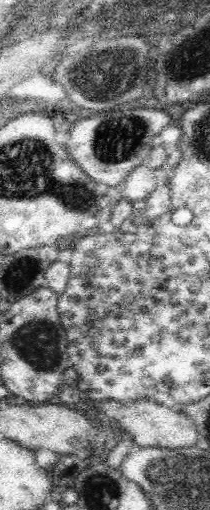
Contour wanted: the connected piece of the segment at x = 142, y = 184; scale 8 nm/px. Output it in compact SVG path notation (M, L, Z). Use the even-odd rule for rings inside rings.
M146 165L134 167L118 185L121 195L131 204L142 200L146 201L156 187L155 171Z

